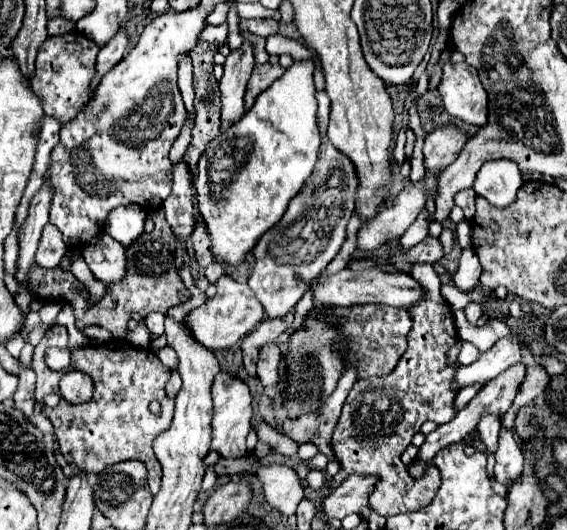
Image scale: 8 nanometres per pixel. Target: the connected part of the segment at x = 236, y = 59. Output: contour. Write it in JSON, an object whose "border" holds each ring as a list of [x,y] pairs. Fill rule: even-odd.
{"border":[[[244,41],[244,45],[238,51],[232,51],[230,57],[224,63],[224,75],[218,83],[220,87],[220,119],[222,123],[236,123],[244,117],[244,91],[246,83],[254,69],[254,57],[250,43]]]}

